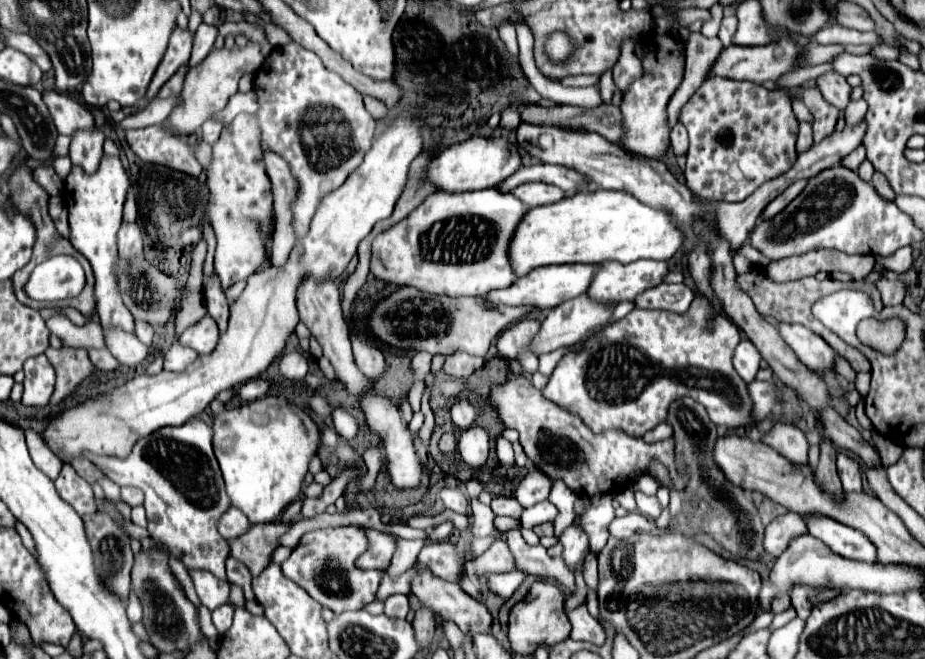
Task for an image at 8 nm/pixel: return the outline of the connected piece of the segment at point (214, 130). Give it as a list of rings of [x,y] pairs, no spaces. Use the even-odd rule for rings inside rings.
[[[205,121],[201,127],[201,135],[203,135],[203,141],[207,141],[211,145],[217,143],[219,135],[221,135],[221,125],[215,121]]]

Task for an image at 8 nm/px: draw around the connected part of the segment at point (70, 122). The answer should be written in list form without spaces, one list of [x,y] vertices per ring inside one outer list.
[[[45,91],[43,101],[49,107],[55,127],[61,135],[75,135],[75,131],[91,131],[95,127],[93,115],[69,95],[61,95],[57,91]]]

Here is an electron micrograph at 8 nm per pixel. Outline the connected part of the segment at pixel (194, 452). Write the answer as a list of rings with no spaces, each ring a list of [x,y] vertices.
[[[189,419],[185,425],[161,427],[155,433],[139,439],[127,457],[101,457],[87,451],[83,455],[117,485],[131,485],[145,493],[147,529],[153,539],[167,545],[187,569],[205,569],[225,581],[229,545],[219,535],[215,523],[231,501],[225,493],[211,441],[211,425],[203,419]]]

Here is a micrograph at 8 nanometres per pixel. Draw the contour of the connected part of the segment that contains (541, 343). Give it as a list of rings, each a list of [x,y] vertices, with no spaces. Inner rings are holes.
[[[579,295],[575,299],[569,299],[561,305],[553,307],[549,311],[545,323],[541,325],[541,331],[537,333],[537,337],[533,341],[533,351],[535,353],[549,353],[549,351],[579,343],[581,339],[587,337],[589,331],[609,325],[613,319],[615,307],[617,307],[617,303],[613,303],[613,301],[595,301],[595,299],[589,299],[589,295]]]

